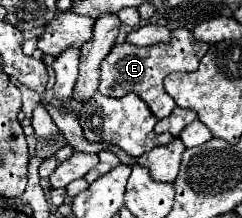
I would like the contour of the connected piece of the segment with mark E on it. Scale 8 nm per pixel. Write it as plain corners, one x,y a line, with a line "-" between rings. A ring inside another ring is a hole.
177,28
171,32
169,42
161,42
157,46
137,48
135,44
117,44
111,48
109,56
101,62
101,78
99,92
105,96
121,98
129,92
135,92
155,114
155,118
165,118
175,108
173,98
163,88
163,78
171,72
193,72
199,66
199,60
205,56
207,44
193,38
187,28

